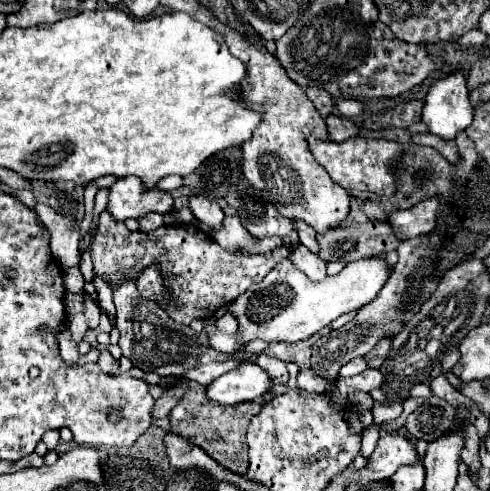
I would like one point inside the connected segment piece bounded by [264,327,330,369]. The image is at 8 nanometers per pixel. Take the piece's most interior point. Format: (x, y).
(299, 352)

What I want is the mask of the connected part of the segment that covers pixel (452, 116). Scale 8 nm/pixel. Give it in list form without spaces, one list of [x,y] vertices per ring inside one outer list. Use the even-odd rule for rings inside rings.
[[[462,71],[440,79],[430,87],[422,111],[422,123],[426,123],[430,133],[444,141],[452,141],[460,131],[470,127],[472,119],[474,107],[468,99]]]

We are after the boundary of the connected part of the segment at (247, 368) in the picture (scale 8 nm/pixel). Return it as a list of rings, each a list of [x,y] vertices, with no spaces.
[[[246,361],[236,369],[224,373],[208,385],[208,399],[220,405],[236,405],[242,401],[256,401],[272,387],[268,371],[254,361]]]

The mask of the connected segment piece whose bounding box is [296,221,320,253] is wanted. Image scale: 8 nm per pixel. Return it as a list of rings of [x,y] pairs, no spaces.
[[[296,221],[296,229],[298,229],[298,235],[300,235],[300,243],[304,247],[308,247],[312,253],[316,253],[316,249],[320,249],[318,241],[316,241],[316,231],[302,221]]]

